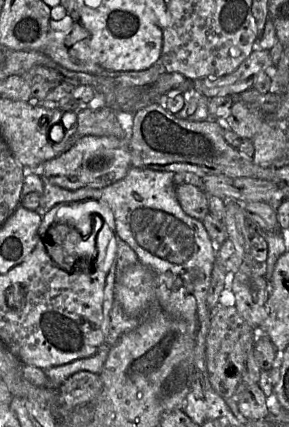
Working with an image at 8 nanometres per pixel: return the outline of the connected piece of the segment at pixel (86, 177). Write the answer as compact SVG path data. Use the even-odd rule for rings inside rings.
M84 136L58 157L27 172L35 172L60 188L76 190L109 186L125 178L131 167L131 154L127 140L110 136Z

